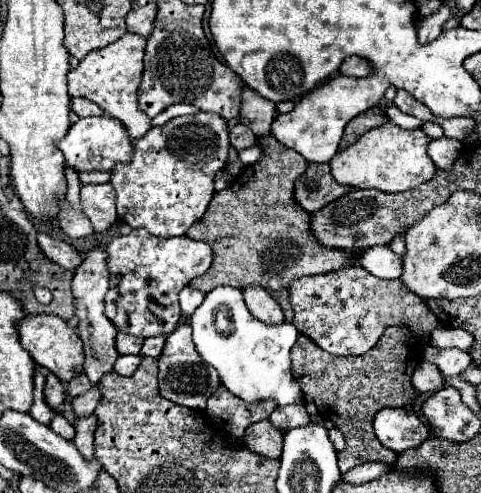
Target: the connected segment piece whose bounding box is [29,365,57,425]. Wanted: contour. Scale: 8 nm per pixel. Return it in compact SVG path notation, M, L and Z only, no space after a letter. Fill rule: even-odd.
M35 365L35 377L33 377L33 405L29 409L29 415L33 415L39 423L49 425L51 417L57 413L53 411L45 399L43 399L43 385L45 385L45 375L41 375L41 365Z

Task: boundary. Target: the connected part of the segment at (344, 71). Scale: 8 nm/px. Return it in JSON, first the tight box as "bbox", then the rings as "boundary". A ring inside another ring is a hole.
{"bbox":[339,57,371,77],"boundary":[[[347,57],[341,67],[339,67],[341,75],[349,75],[349,77],[365,77],[371,73],[371,67],[365,59],[361,57]]]}

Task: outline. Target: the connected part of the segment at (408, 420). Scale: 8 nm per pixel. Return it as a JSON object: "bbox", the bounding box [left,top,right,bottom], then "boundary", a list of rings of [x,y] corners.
{"bbox":[373,407,429,453],"boundary":[[[383,407],[375,415],[373,427],[377,439],[395,453],[413,449],[429,437],[429,429],[421,417],[403,407]]]}

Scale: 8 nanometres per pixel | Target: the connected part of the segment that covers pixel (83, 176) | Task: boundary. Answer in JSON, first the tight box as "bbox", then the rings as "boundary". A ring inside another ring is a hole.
{"bbox":[79,173,109,185],"boundary":[[[79,173],[79,179],[81,179],[81,183],[95,183],[95,185],[99,185],[99,183],[107,183],[109,181],[109,173]]]}

